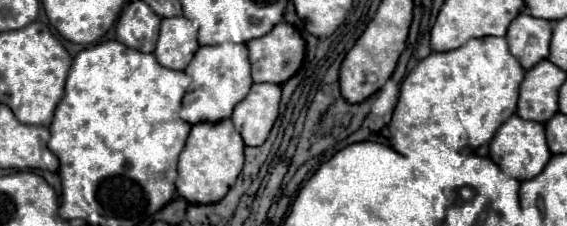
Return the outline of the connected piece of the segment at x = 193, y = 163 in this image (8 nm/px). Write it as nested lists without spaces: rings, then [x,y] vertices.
[[[230,119],[192,127],[178,161],[178,195],[188,203],[218,203],[238,179],[244,165],[244,141]]]

